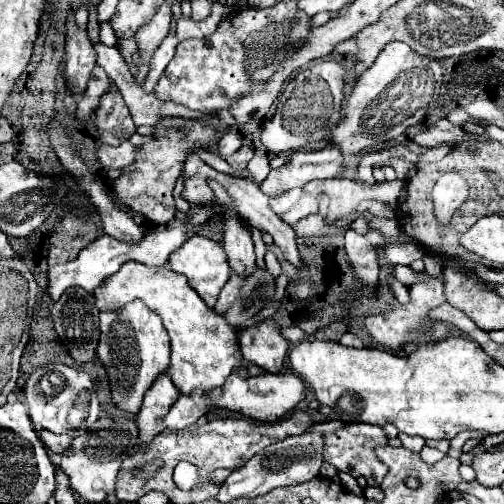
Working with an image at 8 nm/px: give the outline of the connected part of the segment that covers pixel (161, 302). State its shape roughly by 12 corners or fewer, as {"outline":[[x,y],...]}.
{"outline":[[125,263],[95,289],[115,311],[141,299],[171,339],[183,395],[243,367],[235,329],[167,267]]}

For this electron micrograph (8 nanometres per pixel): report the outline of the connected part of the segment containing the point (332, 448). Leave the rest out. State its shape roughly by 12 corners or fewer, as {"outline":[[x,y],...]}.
{"outline":[[351,423],[327,435],[327,463],[367,485],[387,467],[375,459],[381,427]]}

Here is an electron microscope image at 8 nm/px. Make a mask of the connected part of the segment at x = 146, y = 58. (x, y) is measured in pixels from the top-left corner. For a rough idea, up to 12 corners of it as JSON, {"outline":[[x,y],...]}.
{"outline":[[167,1],[135,33],[143,57],[137,83],[149,73],[155,49],[167,37],[171,7]]}

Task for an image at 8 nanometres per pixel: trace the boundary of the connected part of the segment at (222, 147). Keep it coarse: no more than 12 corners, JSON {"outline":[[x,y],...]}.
{"outline":[[227,129],[219,139],[223,159],[241,147],[237,129]]}

